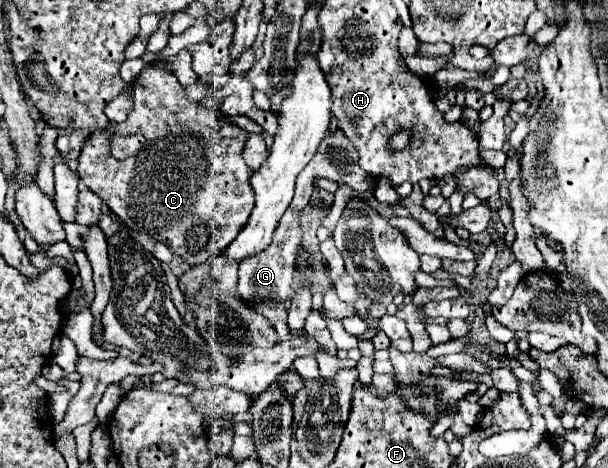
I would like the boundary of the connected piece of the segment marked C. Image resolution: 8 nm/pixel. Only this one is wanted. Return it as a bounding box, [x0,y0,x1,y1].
[77,64,255,266]

